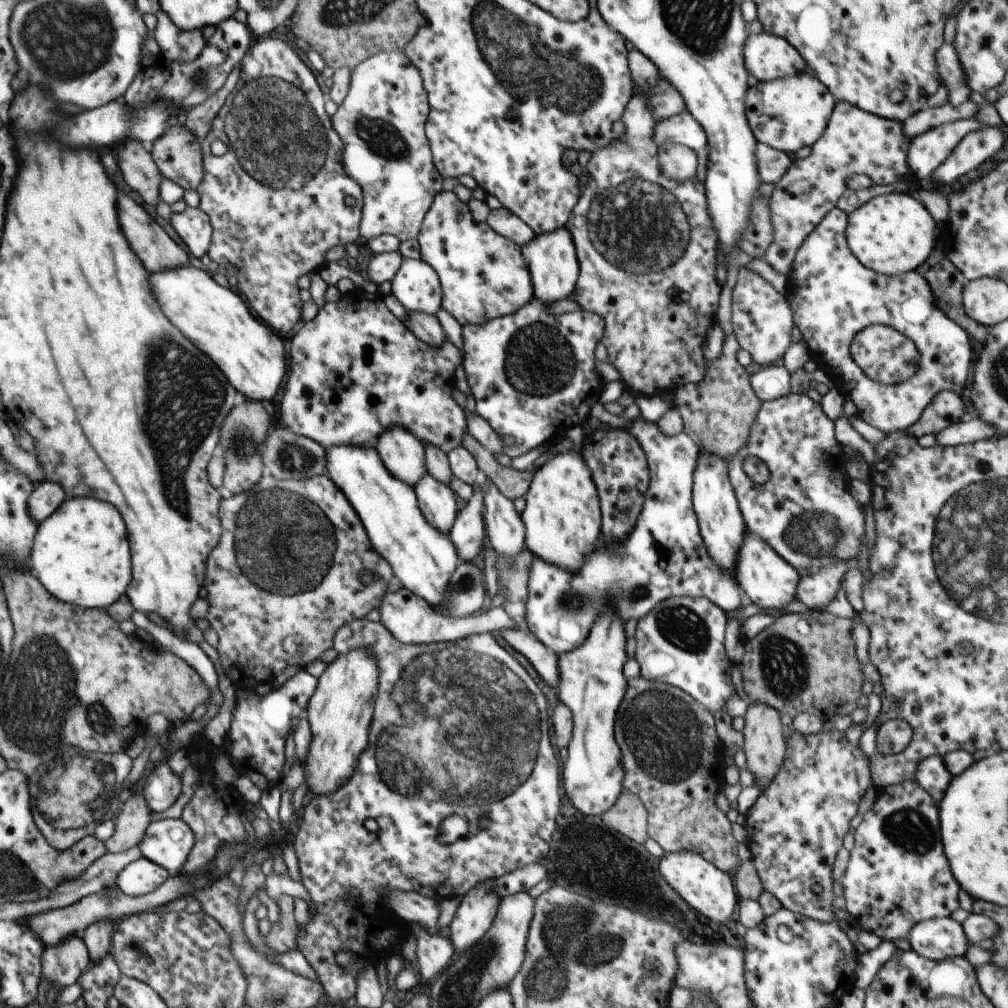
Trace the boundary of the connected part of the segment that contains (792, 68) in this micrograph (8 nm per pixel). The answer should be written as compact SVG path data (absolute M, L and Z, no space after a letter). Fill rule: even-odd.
M764 32L749 34L744 45L744 62L749 74L759 81L810 72L802 55L785 38Z

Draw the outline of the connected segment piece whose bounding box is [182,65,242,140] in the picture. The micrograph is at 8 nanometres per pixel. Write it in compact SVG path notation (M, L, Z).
M236 65L226 79L225 85L214 97L190 109L188 114L186 114L185 122L182 125L191 133L194 133L198 140L202 140L210 132L212 121L225 105L227 98L240 78L241 69L242 65Z

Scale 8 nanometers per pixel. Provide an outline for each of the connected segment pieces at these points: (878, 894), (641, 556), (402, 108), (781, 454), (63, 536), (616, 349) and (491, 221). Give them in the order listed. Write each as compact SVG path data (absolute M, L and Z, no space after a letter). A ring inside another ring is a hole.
M914 781L900 783L900 792L888 790L878 798L878 806L873 806L855 822L852 831L855 843L849 852L848 864L842 877L845 907L852 916L852 924L862 930L874 932L882 941L901 941L908 938L909 932L919 922L950 917L960 907L961 886L952 874L945 855L940 832L939 806L935 800Z
M639 415L633 420L633 423L629 427L621 428L620 430L626 430L638 441L638 444L642 447L645 452L647 463L649 466L649 489L647 490L645 501L643 504L642 512L636 521L634 530L627 536L627 539L623 543L608 543L606 540L599 541L599 544L594 546L596 552L590 553L588 560L583 564L581 573L579 576L573 575L571 572L559 569L558 566L554 566L544 562L541 558L533 555L534 560L530 567L529 581L528 581L528 596L527 605L525 610L526 627L528 627L535 635L539 638L539 641L554 650L557 655L563 655L564 653L570 652L575 648L578 648L588 636L591 631L592 625L594 624L595 618L606 609L614 609L615 613L619 614L624 620L628 621L630 618L645 617L659 602L666 600L670 597L706 597L709 598L714 604L717 604L724 612L736 611L740 608L740 590L738 590L739 584L734 580L734 576L723 573L718 566L714 564L714 561L709 558L709 554L705 549L705 544L700 534L699 524L697 516L693 507L693 474L699 459L699 453L702 452L698 442L682 432L677 435L668 436L665 435L660 429L657 423L646 420L642 415Z
M381 51L380 53L371 55L370 58L363 60L358 66L352 69L350 90L345 96L345 99L339 104L336 113L331 116L331 122L343 142L342 162L344 170L349 177L353 177L358 183L358 186L363 190L363 211L359 231L366 240L383 234L397 236L400 242L410 240L410 238L417 238L421 224L423 223L423 218L426 216L428 209L431 208L434 198L443 191L442 180L444 177L434 166L431 146L425 133L425 124L429 117L429 110L427 92L424 88L420 71L410 62L410 59L403 51Z
M791 392L782 398L763 402L751 426L746 446L727 461L729 479L748 532L761 538L788 564L804 574L834 563L846 563L851 558L857 559L860 548L866 544L864 505L858 503L849 491L847 461L844 446L834 437L834 421L824 414L820 403L812 401L807 394ZM748 456L756 456L766 463L770 471L766 484L754 483L744 473L742 464Z
M67 497L57 512L38 526L42 526L42 530L38 530L38 542L33 542L34 554L30 553L27 566L51 595L85 609L107 610L124 596L126 588L132 582L130 548L124 520L112 504L96 498Z
M636 48L627 54L627 59L633 78L633 95L621 116L622 122L626 125L626 130L619 139L613 140L608 146L591 154L591 159L586 167L588 181L576 206L572 209L569 221L565 224L574 239L577 259L580 263L580 274L574 290L575 295L572 295L571 298L574 298L582 306L582 310L595 312L603 318L605 327L601 344L604 344L607 348L607 361L620 373L620 380L624 388L630 390L636 398L661 397L666 393L674 393L678 387L688 383L696 384L704 378L707 360L703 355L703 344L709 328L717 322L716 310L718 310L718 300L722 289L716 281L716 248L719 244L717 230L707 207L705 186L696 177L686 182L680 182L668 178L661 171L657 158L658 146L651 139L657 121L648 98L651 87L655 87L661 80L661 73L657 66Z
M506 207L492 209L487 217L488 226L522 246L536 234L519 216L510 212Z

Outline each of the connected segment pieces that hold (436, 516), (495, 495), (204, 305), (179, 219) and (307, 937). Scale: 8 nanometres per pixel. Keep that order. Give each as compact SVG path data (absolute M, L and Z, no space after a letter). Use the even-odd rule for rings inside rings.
M428 472L413 489L417 504L430 526L449 536L459 513L455 492Z
M483 479L481 483L487 544L496 554L514 558L526 550L525 524L521 514L516 511L513 501L500 492L495 482Z
M188 264L154 273L154 290L158 290L158 294L162 296L166 316L170 316L178 324L178 330L186 330L186 334L190 334L190 338L194 338L194 342L198 342L198 346L202 346L202 350L206 350L206 354L210 354L210 358L214 358L214 362L218 362L218 366L226 370L226 378L230 378L230 382L238 386L238 392L260 402L272 400L276 392L278 396L281 394L289 370L287 342L268 325L260 324L250 314L244 300L238 294L232 294L232 288L228 290L224 286L218 286L208 276L208 272L204 274L202 269Z
M186 207L181 213L172 213L170 222L189 247L193 259L199 260L207 253L213 228L205 212L199 207Z
M363 619L353 620L351 623L346 623L344 626L341 626L340 629L337 630L333 640L333 648L337 650L337 652L341 655L344 653L349 653L353 650L365 649L369 653L372 653L375 656L375 660L378 661L377 665L379 666L379 687L378 692L375 698L375 705L373 708L373 719L372 726L369 726L369 734L370 734L370 744L367 744L367 747L362 751L360 758L358 759L358 766L354 771L354 774L351 776L351 779L346 782L344 786L341 786L336 792L327 794L327 795L314 795L307 799L307 803L301 810L300 814L300 830L297 833L295 840L295 850L297 854L297 858L299 860L299 868L302 876L302 884L306 887L306 890L310 893L312 900L316 906L316 910L318 913L316 916L310 915L310 921L308 925L304 929L299 930L299 934L297 936L297 943L300 952L307 958L308 962L311 964L312 968L316 971L318 978L320 979L320 984L323 986L325 990L325 994L333 998L334 1000L340 1000L344 1004L350 1004L352 997L355 996L355 992L357 991L357 974L364 968L362 966L362 962L357 959L358 954L362 954L362 952L368 952L370 948L372 950L379 950L386 954L386 952L392 952L392 950L396 950L396 948L400 948L402 946L402 942L404 942L405 937L409 936L411 931L408 930L408 922L405 922L401 917L395 915L395 912L386 904L385 902L385 894L390 889L400 889L403 891L416 891L425 897L430 897L436 900L436 902L441 902L444 899L448 898L462 898L473 886L476 886L478 883L500 878L502 875L510 874L519 868L531 865L531 864L544 864L544 860L546 860L546 856L548 856L548 850L550 850L550 844L552 842L552 836L554 836L554 832L557 830L557 816L558 812L560 812L560 796L558 795L558 790L560 790L560 766L558 765L558 758L556 758L556 752L554 752L554 746L552 746L552 740L550 740L550 726L551 719L548 716L548 703L546 703L546 698L544 698L544 694L542 694L542 690L538 687L538 684L534 682L534 680L528 675L526 669L516 661L516 658L512 657L498 642L494 639L492 633L474 633L471 635L466 635L464 638L458 639L456 641L450 642L439 642L439 643L430 643L429 645L425 644L406 644L400 642L382 623L379 622L369 622ZM382 734L382 746L378 746L378 750L376 750L376 740L378 740L378 736ZM434 770L442 770L442 774L446 774L444 778L436 778L434 776ZM451 814L461 815L462 818L468 821L468 832L463 837L460 837L454 843L443 843L438 839L438 835L440 834L440 823L446 822L446 818L450 818ZM482 817L486 817L489 820L489 825L486 828L482 828L480 826L479 820ZM368 818L372 818L372 820L376 820L378 823L378 830L376 832L370 832L364 827L364 822L368 820ZM340 950L347 950L353 954L353 961L347 967L341 967L335 961L335 954Z

